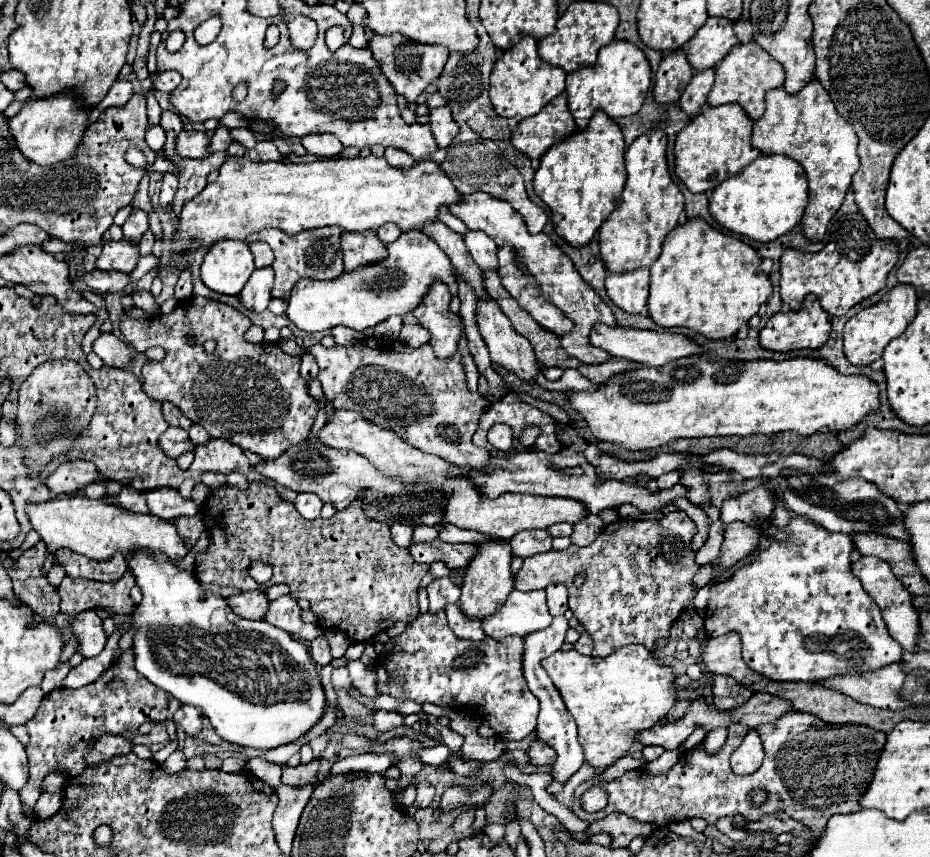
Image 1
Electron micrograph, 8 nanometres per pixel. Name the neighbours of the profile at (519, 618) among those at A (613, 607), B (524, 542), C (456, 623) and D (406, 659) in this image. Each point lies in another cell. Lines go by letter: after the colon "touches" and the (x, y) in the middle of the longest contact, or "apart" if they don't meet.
A: touches (528, 590)
B: apart
C: touches (482, 628)
D: touches (503, 637)

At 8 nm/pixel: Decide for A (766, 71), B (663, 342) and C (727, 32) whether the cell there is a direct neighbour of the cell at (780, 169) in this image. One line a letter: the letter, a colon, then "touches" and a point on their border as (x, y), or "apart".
A: apart
B: apart
C: apart

